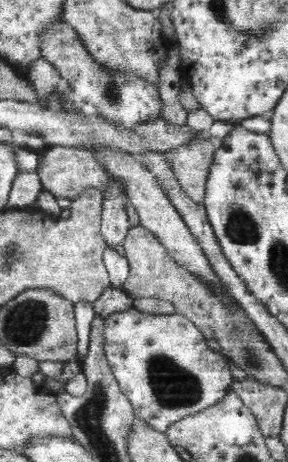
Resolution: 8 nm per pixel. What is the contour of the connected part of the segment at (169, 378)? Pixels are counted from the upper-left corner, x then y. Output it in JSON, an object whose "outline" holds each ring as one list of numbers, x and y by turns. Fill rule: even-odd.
{"outline":[[131,306,104,319,104,350,121,391,132,404,134,416,152,429,166,433,171,425,197,415,222,401,233,383,228,360,207,346,202,331,181,314,145,314]]}

